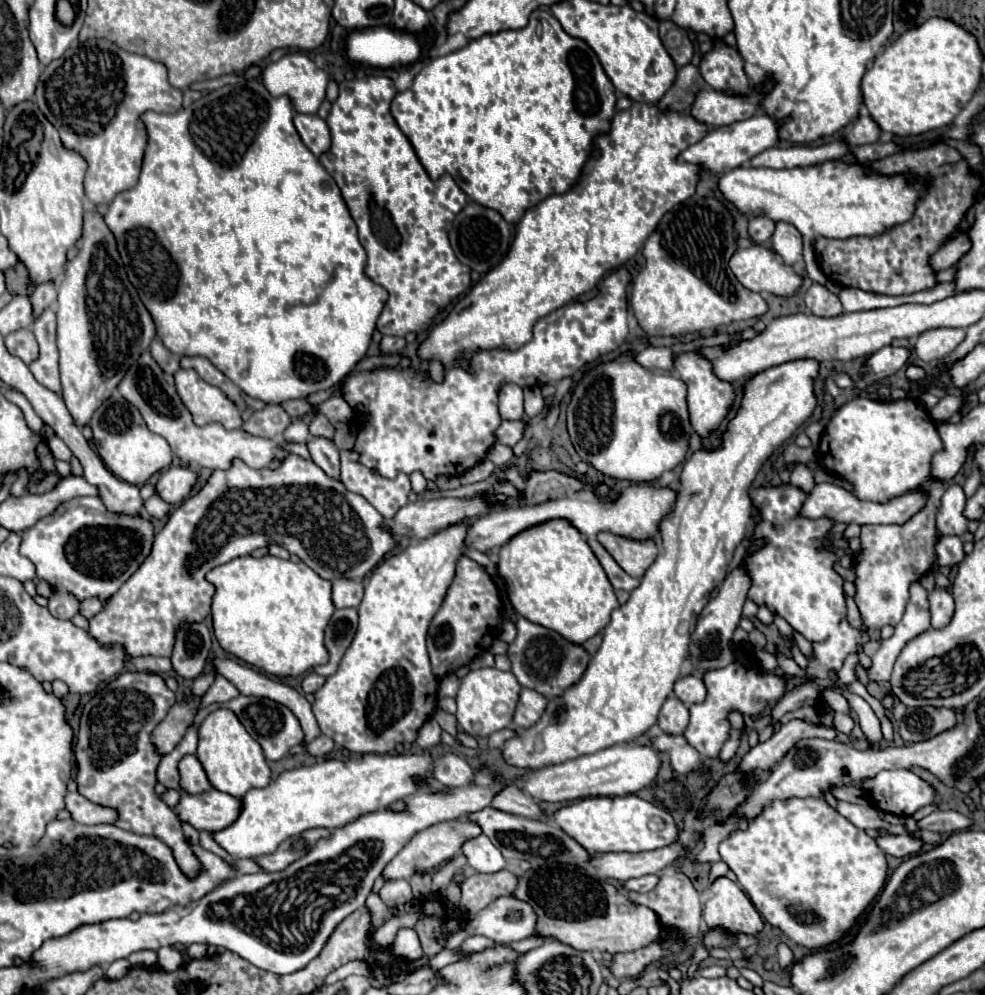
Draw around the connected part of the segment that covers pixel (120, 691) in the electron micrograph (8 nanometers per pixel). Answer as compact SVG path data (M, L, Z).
M150 672L120 674L106 688L96 692L84 706L80 716L80 730L74 746L76 764L80 766L76 772L76 782L80 782L78 792L94 804L104 804L110 800L112 806L118 806L120 798L126 796L124 808L116 810L118 820L114 822L114 826L162 840L166 846L170 846L170 850L174 850L172 854L182 874L194 880L202 872L202 862L192 852L178 816L168 808L166 802L160 800L154 790L154 786L158 784L156 770L162 754L152 744L152 732L164 720L174 702L174 692L166 688L164 680L158 674Z

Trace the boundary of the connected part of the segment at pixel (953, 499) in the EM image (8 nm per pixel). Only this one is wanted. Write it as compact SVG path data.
M950 484L942 496L942 502L936 514L938 538L962 536L968 532L968 520L964 518L964 506L966 506L966 494L962 486Z

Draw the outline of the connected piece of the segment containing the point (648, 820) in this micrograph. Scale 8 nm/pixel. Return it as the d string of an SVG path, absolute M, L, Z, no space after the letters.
M634 794L614 798L582 798L560 808L554 820L570 838L590 852L644 852L678 842L678 826L674 818L664 808L658 808Z

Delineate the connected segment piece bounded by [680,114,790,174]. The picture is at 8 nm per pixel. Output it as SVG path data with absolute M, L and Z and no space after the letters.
M756 114L748 120L742 120L742 122L734 122L734 124L728 124L728 126L720 126L720 128L712 128L706 138L702 138L700 142L692 144L690 148L686 148L682 154L680 154L680 160L686 160L686 162L696 162L696 164L702 164L702 168L708 168L712 170L714 174L724 174L728 170L734 170L736 166L742 166L742 164L748 164L756 154L772 148L778 144L780 136L780 126L784 122L788 122L790 118L782 118L782 120L776 120L768 114Z

